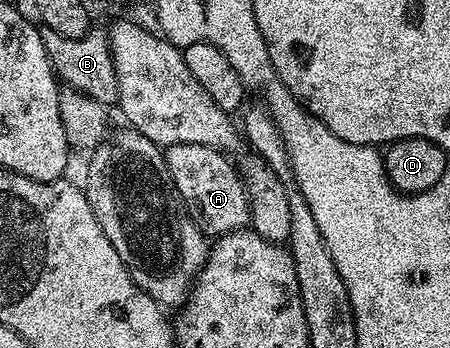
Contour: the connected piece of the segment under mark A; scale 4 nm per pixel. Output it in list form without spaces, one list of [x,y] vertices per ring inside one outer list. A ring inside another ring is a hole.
[[[174,145],[164,151],[168,172],[189,216],[212,237],[243,231],[250,223],[244,180],[228,159],[225,152],[206,145]]]

